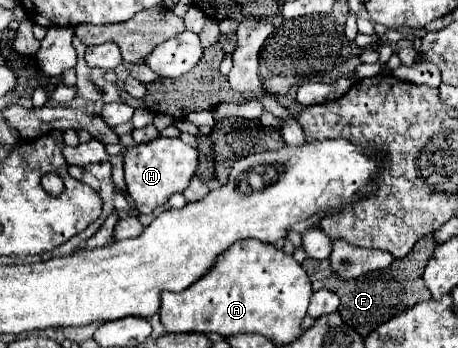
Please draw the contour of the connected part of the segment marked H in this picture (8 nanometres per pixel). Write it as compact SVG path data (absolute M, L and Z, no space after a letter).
M156 137L150 143L128 147L124 153L124 173L128 183L128 193L140 213L152 213L156 207L164 205L170 195L184 191L194 177L198 167L198 151L186 145L182 139Z

